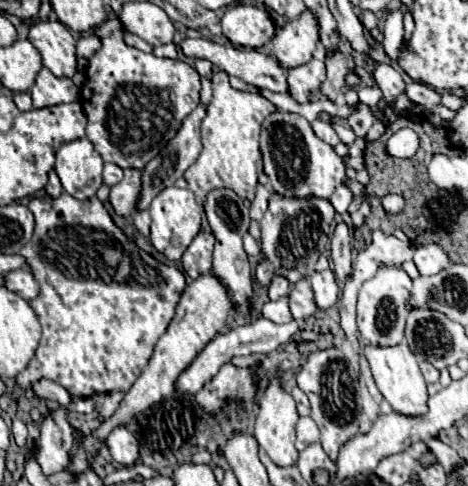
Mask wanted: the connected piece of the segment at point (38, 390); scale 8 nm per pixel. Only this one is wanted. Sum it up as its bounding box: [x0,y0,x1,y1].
[31,378,71,406]

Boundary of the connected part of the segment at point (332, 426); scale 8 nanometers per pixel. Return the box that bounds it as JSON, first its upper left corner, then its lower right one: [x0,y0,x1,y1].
[297,348,361,460]

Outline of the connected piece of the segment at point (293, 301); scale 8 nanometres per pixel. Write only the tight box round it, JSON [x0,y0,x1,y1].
[289,280,317,320]

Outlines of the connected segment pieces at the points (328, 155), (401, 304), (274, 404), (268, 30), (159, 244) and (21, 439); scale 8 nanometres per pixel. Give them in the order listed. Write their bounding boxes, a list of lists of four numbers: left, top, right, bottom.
[[261,112,345,198],[357,264,411,346],[253,378,299,466],[221,4,275,48],[149,186,201,260],[12,420,27,447]]

